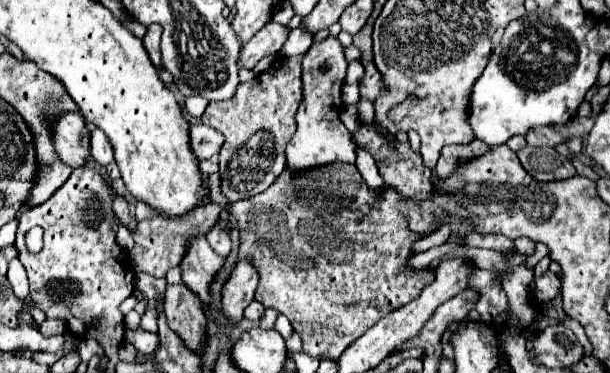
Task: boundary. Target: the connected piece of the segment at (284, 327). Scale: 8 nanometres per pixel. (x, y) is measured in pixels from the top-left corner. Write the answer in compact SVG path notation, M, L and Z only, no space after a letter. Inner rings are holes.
M278 314L276 324L274 324L274 330L276 330L278 334L282 334L282 338L288 338L288 336L294 332L292 324L290 324L290 322L288 322L288 318L284 318L282 314Z

